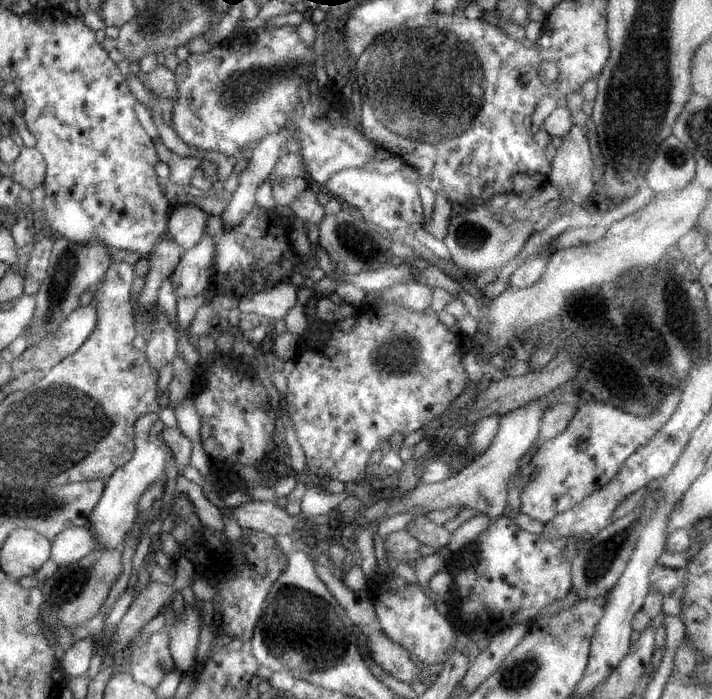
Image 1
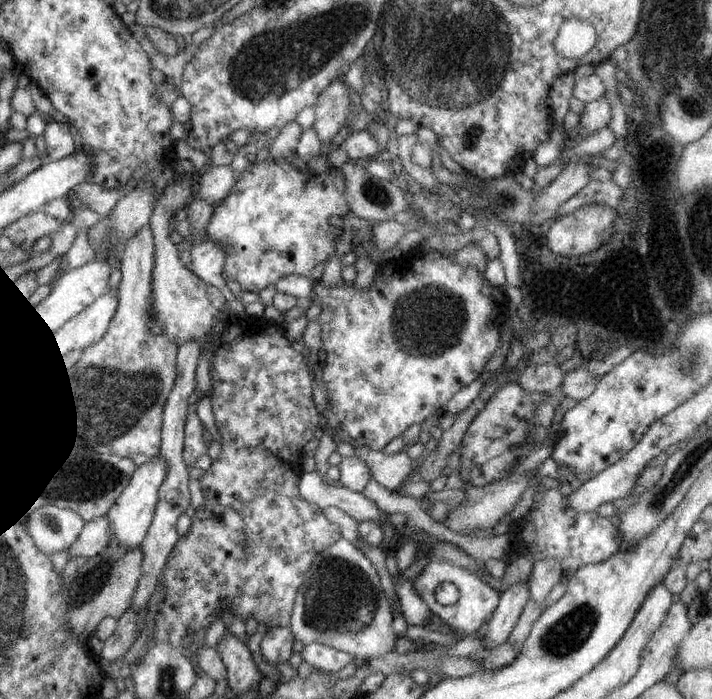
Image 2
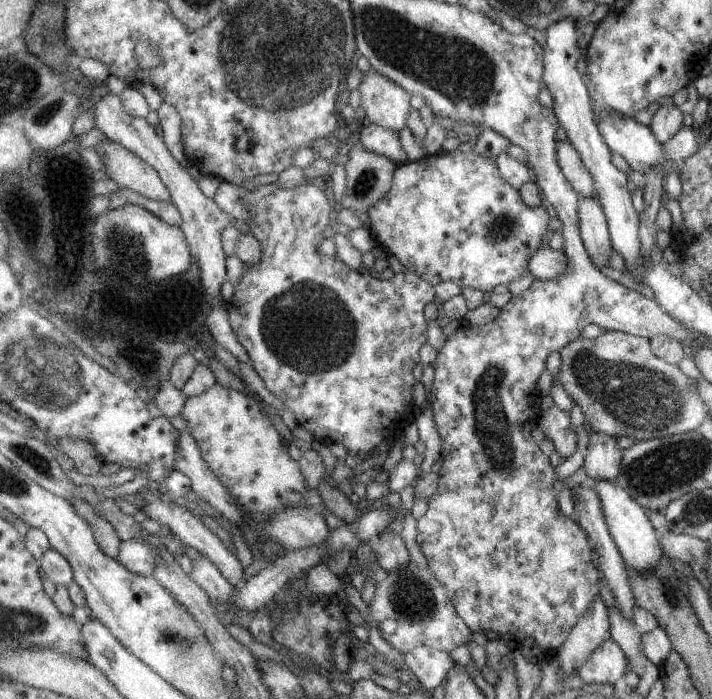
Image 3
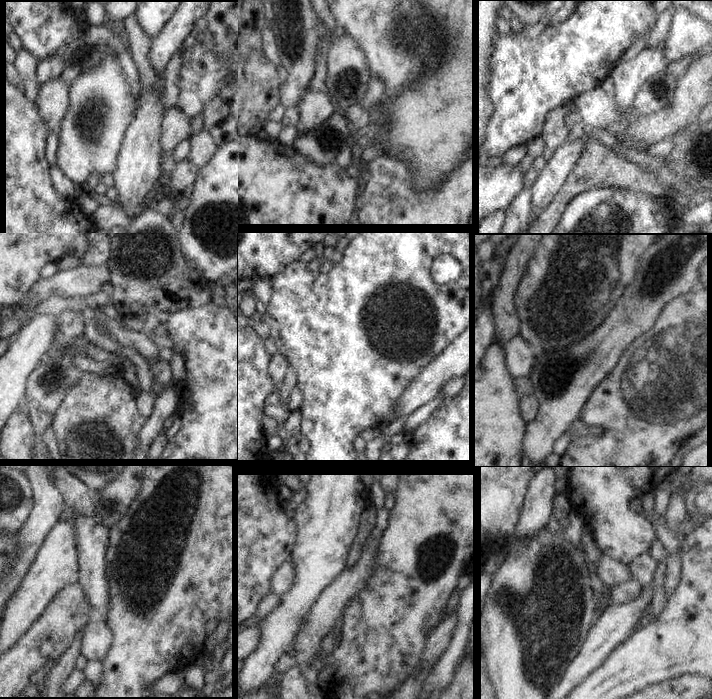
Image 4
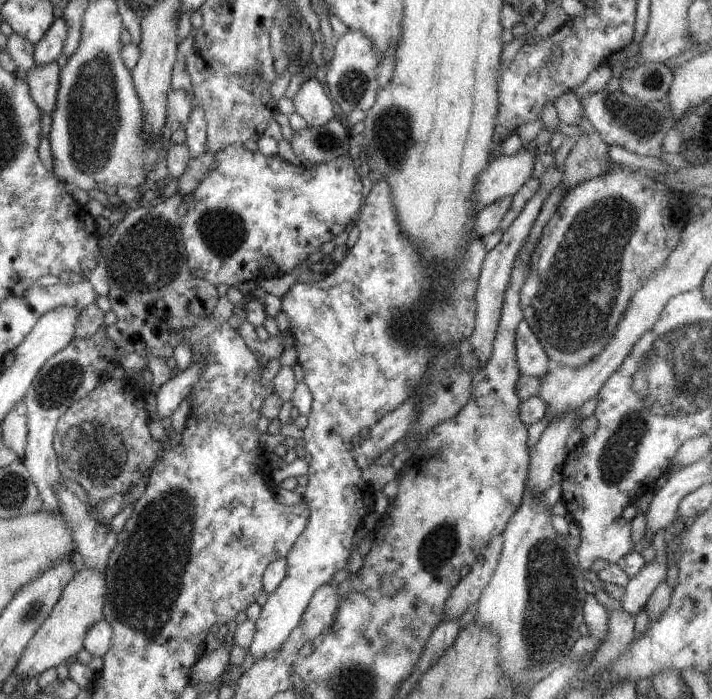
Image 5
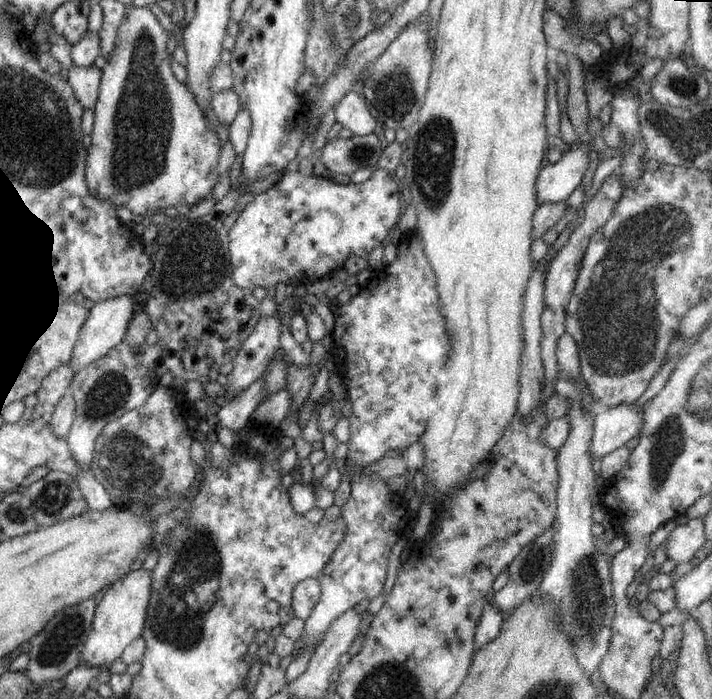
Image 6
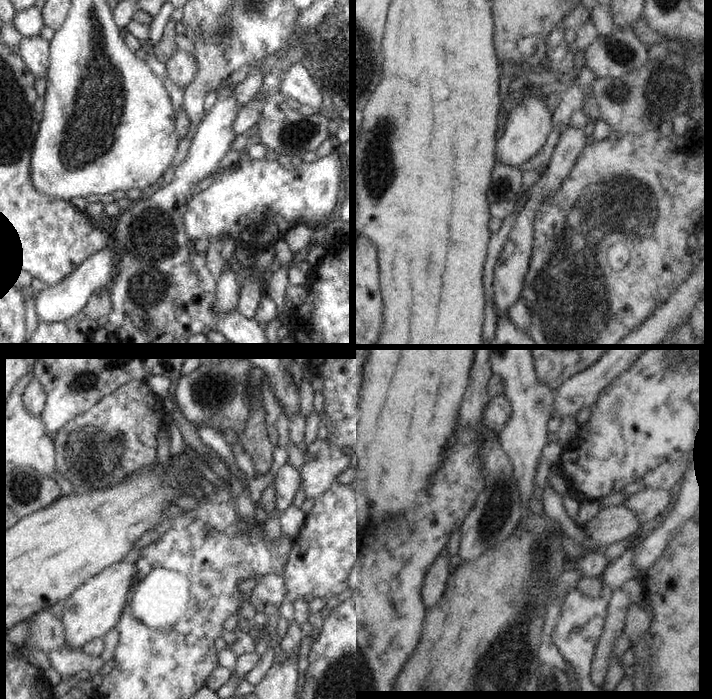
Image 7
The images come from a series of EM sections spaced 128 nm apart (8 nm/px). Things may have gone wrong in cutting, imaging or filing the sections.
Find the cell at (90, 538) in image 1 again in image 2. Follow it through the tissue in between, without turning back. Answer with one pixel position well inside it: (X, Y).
(95, 537)

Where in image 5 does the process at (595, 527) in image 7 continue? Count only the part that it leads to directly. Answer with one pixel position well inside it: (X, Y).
(662, 511)

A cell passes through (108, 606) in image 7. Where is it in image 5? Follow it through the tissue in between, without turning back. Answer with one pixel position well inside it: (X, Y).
(81, 605)

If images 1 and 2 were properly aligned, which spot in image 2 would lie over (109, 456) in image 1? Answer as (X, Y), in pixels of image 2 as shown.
(143, 431)

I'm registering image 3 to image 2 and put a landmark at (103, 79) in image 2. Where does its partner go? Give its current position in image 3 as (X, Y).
(626, 71)

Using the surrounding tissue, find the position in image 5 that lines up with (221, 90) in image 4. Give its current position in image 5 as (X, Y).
(216, 89)

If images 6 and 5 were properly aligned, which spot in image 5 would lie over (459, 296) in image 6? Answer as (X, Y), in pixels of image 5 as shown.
(418, 280)

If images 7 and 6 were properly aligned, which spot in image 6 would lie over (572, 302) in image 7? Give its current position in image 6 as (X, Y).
(620, 325)

